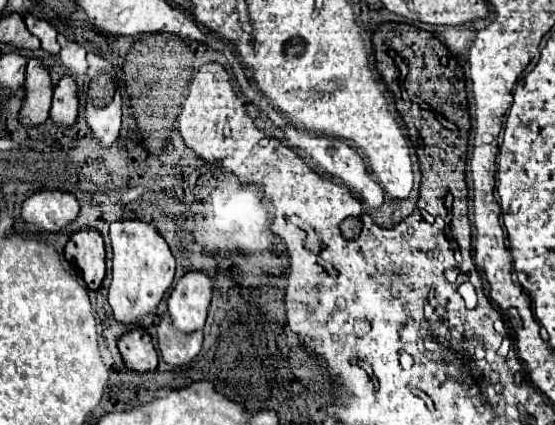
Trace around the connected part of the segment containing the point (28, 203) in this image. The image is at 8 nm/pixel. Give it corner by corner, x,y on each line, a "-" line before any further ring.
42,189
30,195
22,205
26,223
34,223
46,231
60,231
78,217
80,205
72,193
58,189

